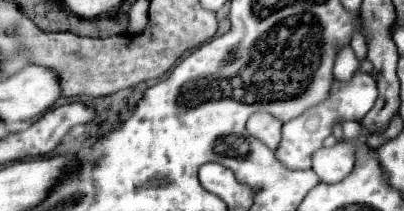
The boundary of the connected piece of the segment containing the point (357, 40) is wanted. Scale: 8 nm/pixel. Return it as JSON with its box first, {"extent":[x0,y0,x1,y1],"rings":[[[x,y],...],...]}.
{"extent":[350,33,367,60],"rings":[[[359,33],[353,35],[350,46],[359,60],[367,58],[367,46],[363,37]]]}

